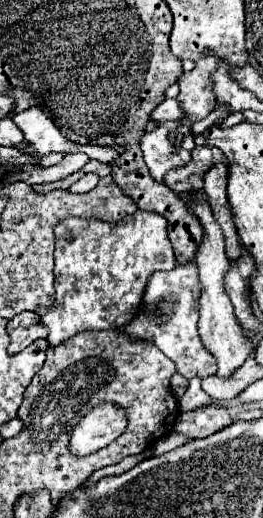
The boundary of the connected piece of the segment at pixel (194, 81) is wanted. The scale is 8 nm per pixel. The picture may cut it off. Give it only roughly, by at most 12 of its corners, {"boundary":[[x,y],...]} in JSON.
{"boundary":[[201,57],[179,77],[177,101],[187,119],[199,121],[213,111],[211,77],[217,57]]}

